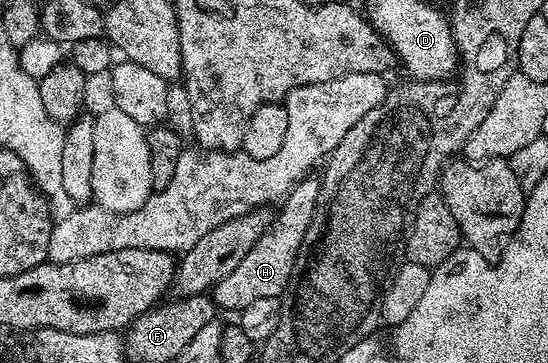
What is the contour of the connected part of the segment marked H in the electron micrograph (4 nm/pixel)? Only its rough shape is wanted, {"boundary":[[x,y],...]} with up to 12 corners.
{"boundary":[[319,179],[298,182],[252,252],[214,287],[219,311],[285,294]]}

